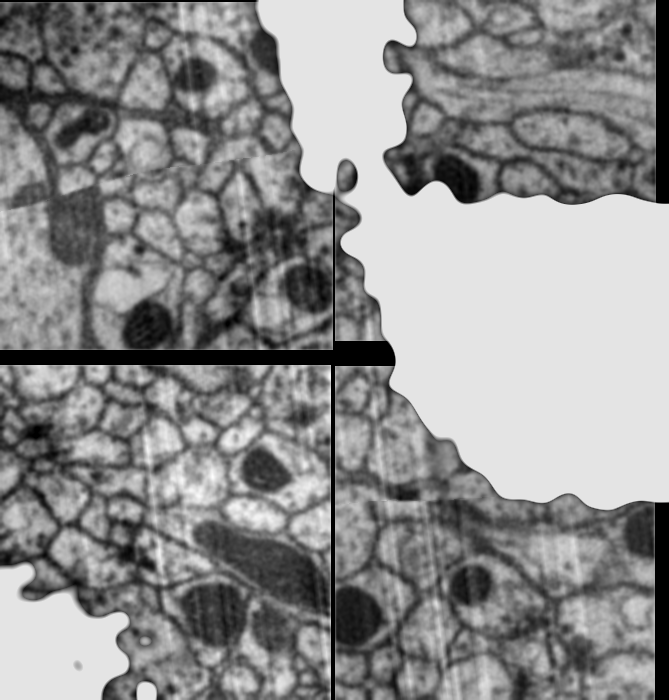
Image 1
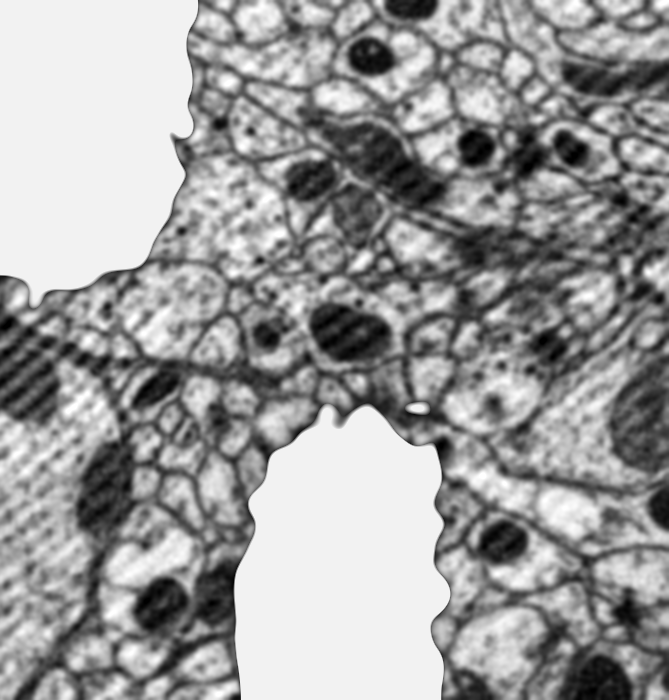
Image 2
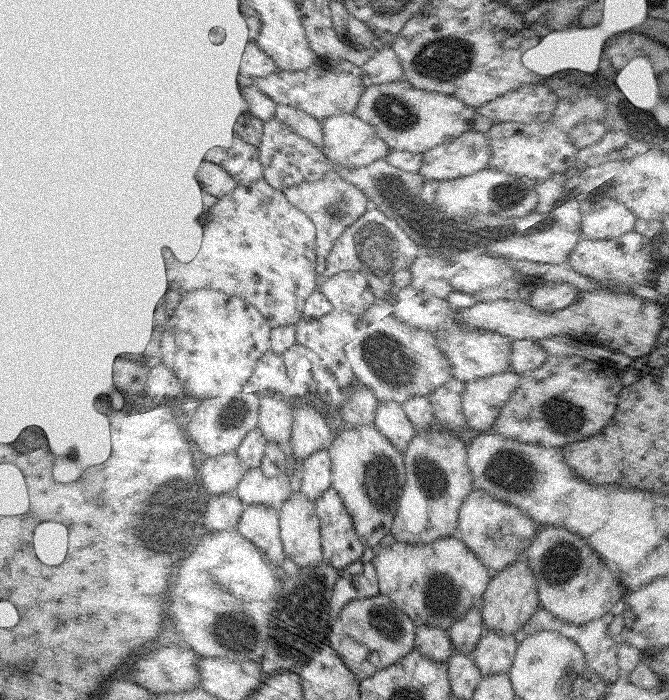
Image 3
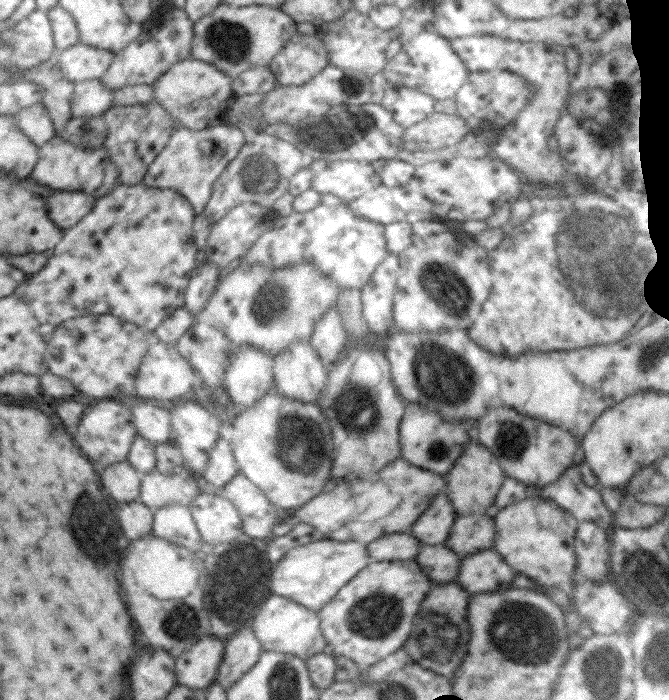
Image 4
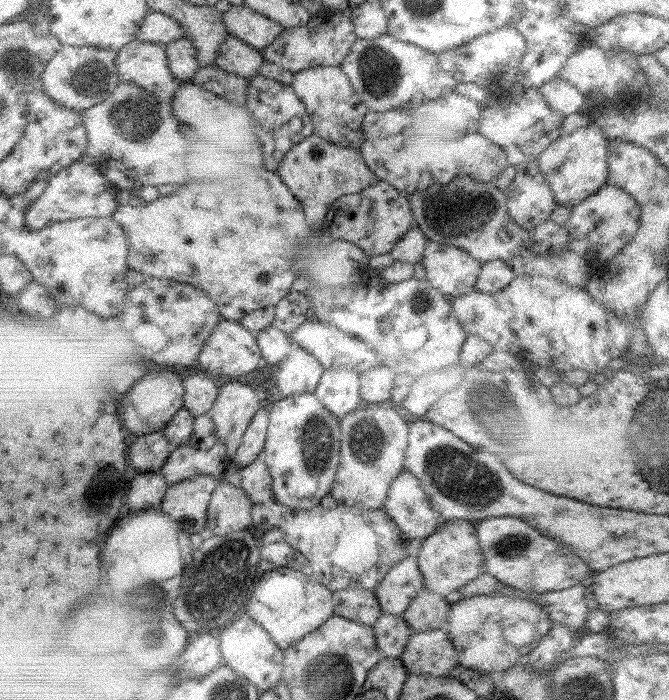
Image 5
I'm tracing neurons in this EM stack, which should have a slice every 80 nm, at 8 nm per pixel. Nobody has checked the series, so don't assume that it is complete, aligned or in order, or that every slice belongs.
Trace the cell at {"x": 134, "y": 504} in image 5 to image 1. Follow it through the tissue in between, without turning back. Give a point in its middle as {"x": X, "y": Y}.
{"x": 117, "y": 216}

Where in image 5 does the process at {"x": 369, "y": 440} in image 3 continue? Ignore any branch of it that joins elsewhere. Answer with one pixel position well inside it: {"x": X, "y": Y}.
{"x": 301, "y": 446}

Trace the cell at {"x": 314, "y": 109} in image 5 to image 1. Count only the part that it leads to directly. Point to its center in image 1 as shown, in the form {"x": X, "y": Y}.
{"x": 245, "y": 512}

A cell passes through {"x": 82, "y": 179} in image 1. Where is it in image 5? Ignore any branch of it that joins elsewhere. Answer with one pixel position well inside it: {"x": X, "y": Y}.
{"x": 148, "y": 454}

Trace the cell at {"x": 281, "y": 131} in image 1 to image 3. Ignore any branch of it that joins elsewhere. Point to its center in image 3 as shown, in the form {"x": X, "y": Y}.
{"x": 392, "y": 422}

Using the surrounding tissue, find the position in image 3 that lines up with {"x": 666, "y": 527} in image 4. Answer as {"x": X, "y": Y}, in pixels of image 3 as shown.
{"x": 664, "y": 697}

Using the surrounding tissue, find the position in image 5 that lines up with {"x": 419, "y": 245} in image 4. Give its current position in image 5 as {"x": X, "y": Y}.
{"x": 487, "y": 374}

